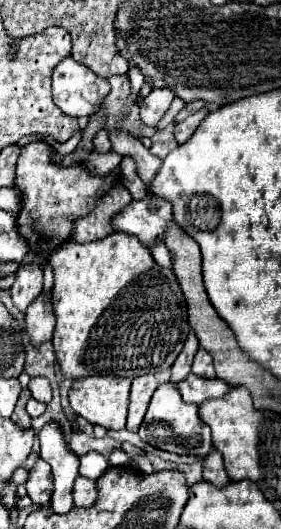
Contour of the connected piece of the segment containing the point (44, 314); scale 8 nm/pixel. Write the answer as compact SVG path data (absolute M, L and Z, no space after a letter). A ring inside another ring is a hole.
M43 295L29 305L25 311L25 331L31 347L41 347L45 341L51 341L55 327L55 315L51 301L43 301Z

